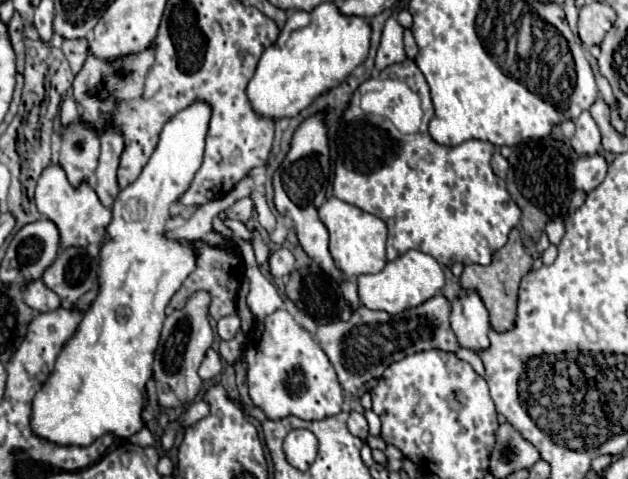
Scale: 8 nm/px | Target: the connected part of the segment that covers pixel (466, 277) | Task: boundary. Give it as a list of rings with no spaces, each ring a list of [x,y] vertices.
[[[514,228],[506,246],[502,246],[500,250],[496,250],[496,254],[492,254],[492,262],[488,266],[466,266],[462,276],[460,276],[460,284],[462,288],[474,288],[480,292],[484,306],[490,312],[490,324],[494,326],[494,330],[498,332],[506,332],[514,328],[516,322],[516,300],[518,300],[518,284],[522,280],[522,276],[532,268],[532,256],[524,250],[522,246],[522,238],[520,238],[520,230]]]

